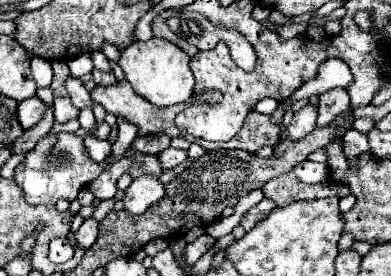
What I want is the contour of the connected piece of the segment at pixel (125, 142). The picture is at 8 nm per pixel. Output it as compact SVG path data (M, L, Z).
M118 117L116 123L118 123L120 133L118 133L118 141L112 145L112 155L114 155L114 159L118 159L118 157L132 145L132 141L138 137L138 127L136 127L134 123L126 121L124 117Z

